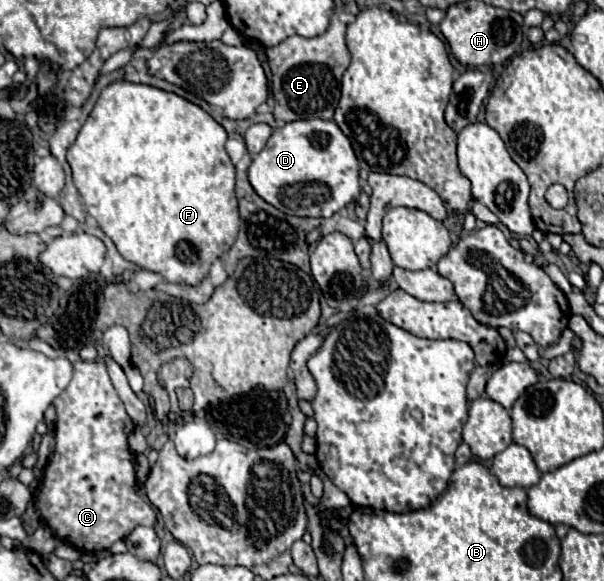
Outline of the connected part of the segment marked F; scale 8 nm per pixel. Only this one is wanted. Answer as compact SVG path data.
M114 81L110 83L98 97L92 113L88 115L86 123L82 125L76 141L72 143L72 147L68 149L68 163L72 167L72 179L74 185L78 187L84 203L86 203L86 211L98 221L100 229L114 241L118 253L126 259L132 261L134 265L138 265L140 269L152 271L162 275L168 283L178 283L178 285L198 285L210 271L210 265L224 253L228 251L238 235L238 203L236 203L236 195L234 195L234 165L230 161L230 157L224 151L224 143L226 143L226 131L220 123L216 123L204 109L200 109L198 105L174 95L174 93L166 93L160 89L154 89L150 85L134 85L128 81Z

